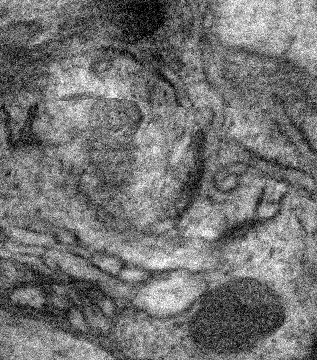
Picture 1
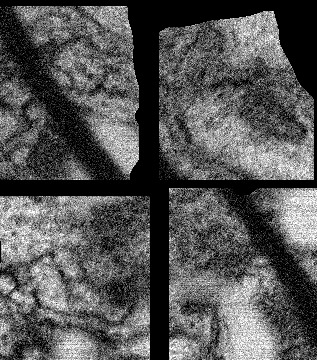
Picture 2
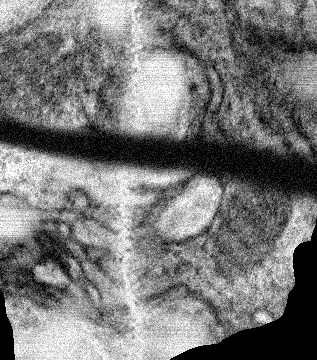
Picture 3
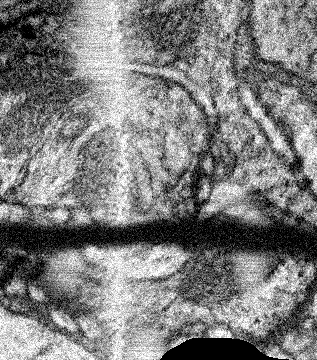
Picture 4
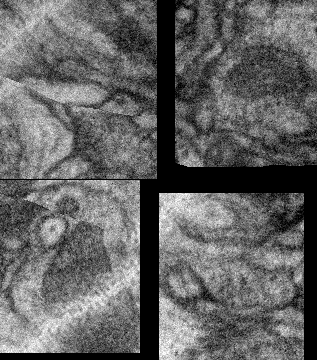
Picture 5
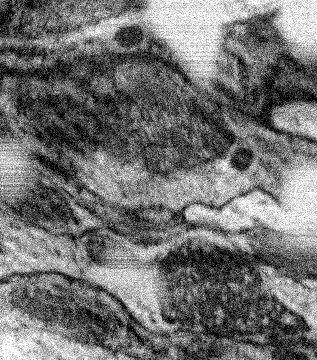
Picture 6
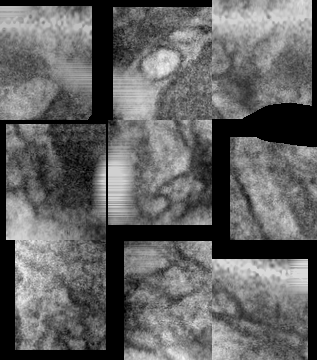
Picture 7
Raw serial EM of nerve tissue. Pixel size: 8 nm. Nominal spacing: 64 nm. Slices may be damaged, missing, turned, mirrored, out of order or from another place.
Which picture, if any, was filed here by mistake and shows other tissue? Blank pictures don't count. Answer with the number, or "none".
6

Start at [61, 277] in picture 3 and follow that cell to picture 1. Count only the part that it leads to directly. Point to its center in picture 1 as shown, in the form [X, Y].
[33, 296]

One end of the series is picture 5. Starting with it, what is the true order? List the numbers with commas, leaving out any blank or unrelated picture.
5, 7, 2, 4, 1, 3

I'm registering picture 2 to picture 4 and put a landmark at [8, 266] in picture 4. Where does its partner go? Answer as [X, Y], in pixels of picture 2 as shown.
[22, 331]

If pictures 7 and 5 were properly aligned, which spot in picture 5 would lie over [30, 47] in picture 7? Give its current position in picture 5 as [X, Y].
[298, 59]

